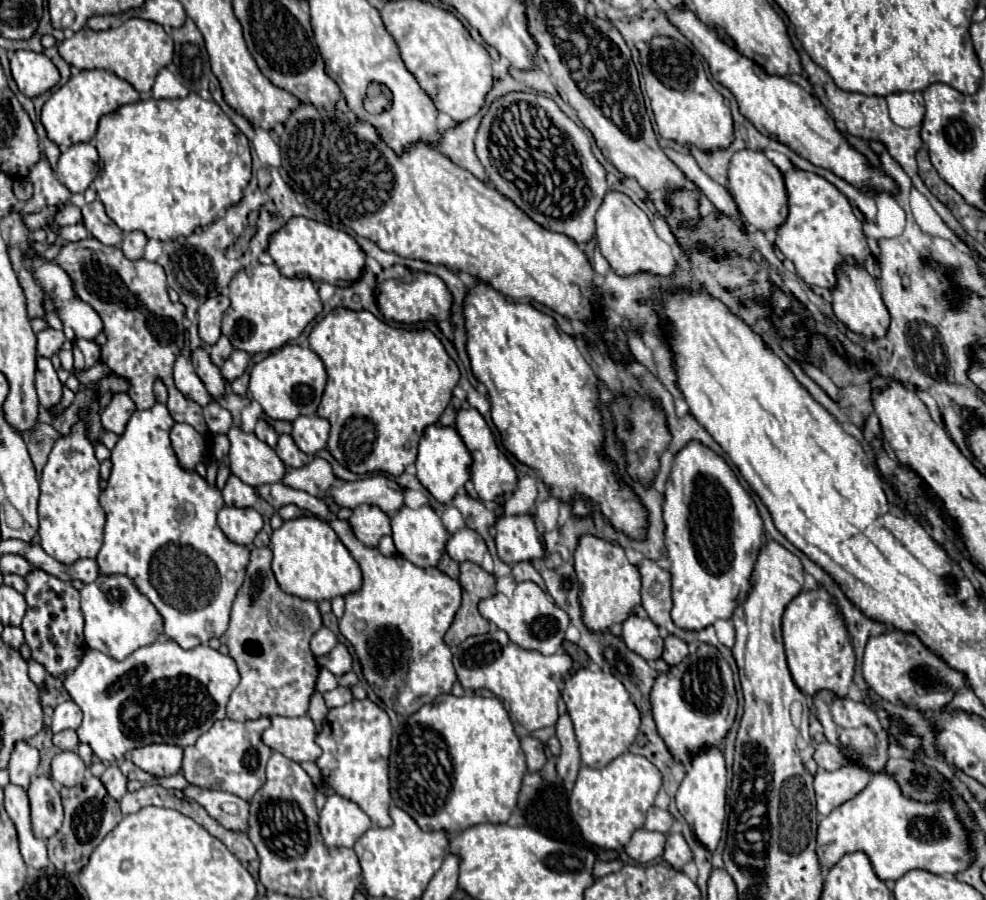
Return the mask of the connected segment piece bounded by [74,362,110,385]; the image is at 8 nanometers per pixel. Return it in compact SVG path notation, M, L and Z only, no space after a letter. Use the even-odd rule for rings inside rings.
M99 362L86 371L74 371L74 375L81 383L93 385L102 378L108 377L110 375L110 370L108 370L108 367L104 363Z

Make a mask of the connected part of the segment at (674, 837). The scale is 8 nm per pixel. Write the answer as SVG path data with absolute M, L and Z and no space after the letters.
M672 832L666 836L666 846L664 846L664 854L662 858L676 870L680 870L690 858L692 858L692 852L686 844L686 840L682 838L682 834L678 832Z

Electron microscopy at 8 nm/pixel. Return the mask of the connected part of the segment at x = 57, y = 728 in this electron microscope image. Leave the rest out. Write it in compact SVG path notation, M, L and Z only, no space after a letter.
M68 700L68 702L60 704L60 706L54 710L52 726L50 726L50 728L52 728L52 732L54 732L54 734L58 734L58 732L68 730L68 728L76 730L76 728L80 726L80 722L82 722L80 708L78 708L72 700Z

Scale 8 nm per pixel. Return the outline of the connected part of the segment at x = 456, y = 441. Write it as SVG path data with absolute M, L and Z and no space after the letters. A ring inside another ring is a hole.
M428 426L420 438L418 446L418 458L416 458L416 476L422 482L422 486L442 504L448 504L460 488L470 480L470 466L472 456L468 454L464 442L460 442L460 436L454 428L446 426Z

